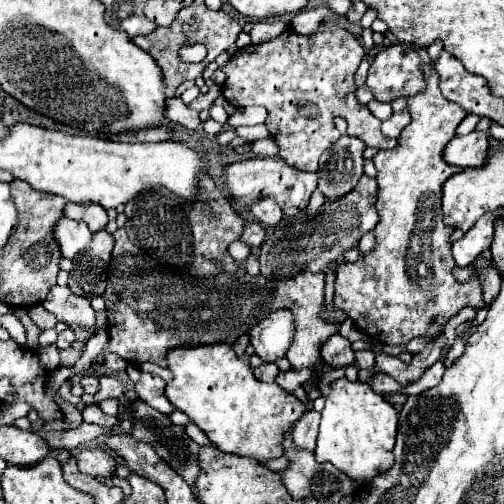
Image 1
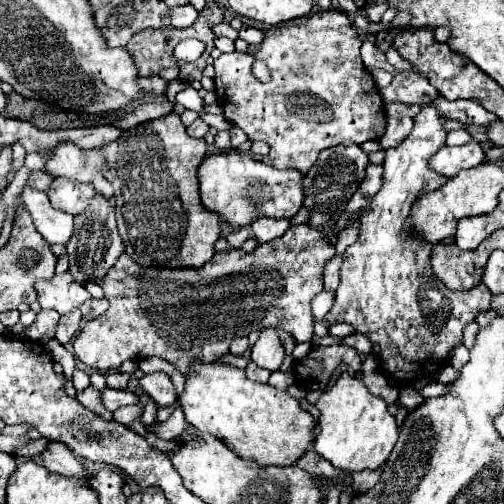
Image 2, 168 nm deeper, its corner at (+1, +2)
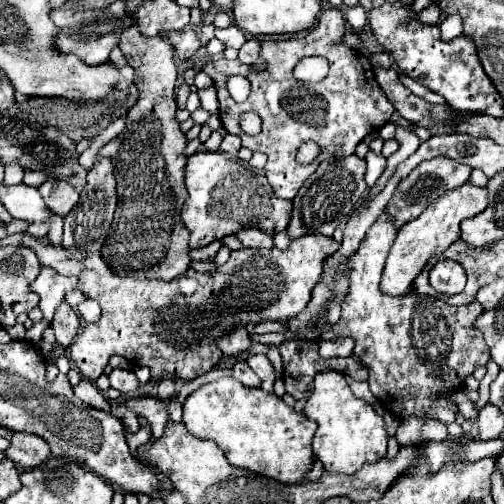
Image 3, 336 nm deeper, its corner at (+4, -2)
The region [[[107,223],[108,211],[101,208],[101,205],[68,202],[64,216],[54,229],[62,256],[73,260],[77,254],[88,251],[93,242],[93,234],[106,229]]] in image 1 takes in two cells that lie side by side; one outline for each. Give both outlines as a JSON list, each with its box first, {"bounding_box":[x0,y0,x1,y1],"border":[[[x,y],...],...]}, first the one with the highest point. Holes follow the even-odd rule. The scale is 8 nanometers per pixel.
[{"bounding_box":[64,202,109,234],"border":[[[68,202],[68,205],[65,206],[64,217],[87,224],[93,234],[106,229],[109,223],[108,211],[94,203],[78,205],[78,203]]]},{"bounding_box":[54,217,93,260],"border":[[[62,217],[54,229],[55,239],[65,259],[73,260],[77,254],[88,251],[93,242],[93,232],[87,224]]]}]

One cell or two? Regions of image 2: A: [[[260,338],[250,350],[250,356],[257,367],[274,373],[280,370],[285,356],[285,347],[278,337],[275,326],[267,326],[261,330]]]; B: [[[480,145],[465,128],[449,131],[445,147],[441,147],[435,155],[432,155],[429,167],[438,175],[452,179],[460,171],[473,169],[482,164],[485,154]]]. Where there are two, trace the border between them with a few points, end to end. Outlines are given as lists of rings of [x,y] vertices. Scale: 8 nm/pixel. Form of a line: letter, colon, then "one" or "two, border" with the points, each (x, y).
A: one
B: two, border (473, 140), (459, 146), (445, 146)

